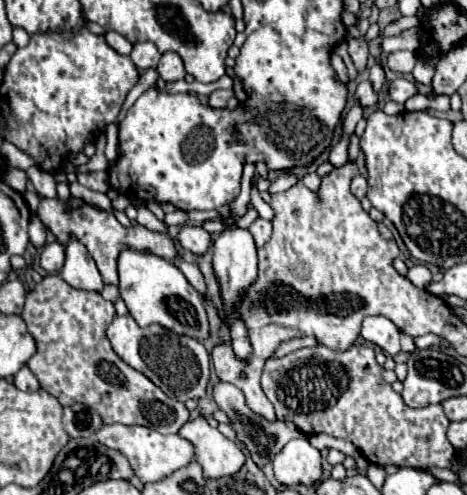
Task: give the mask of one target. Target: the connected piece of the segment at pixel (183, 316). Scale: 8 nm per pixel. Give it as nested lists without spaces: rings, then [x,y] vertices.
[[[124,250],[118,258],[118,276],[120,296],[126,302],[130,316],[142,328],[150,324],[160,324],[166,330],[182,336],[192,336],[198,342],[204,342],[210,336],[210,324],[202,296],[190,286],[186,276],[172,262],[148,252]]]

